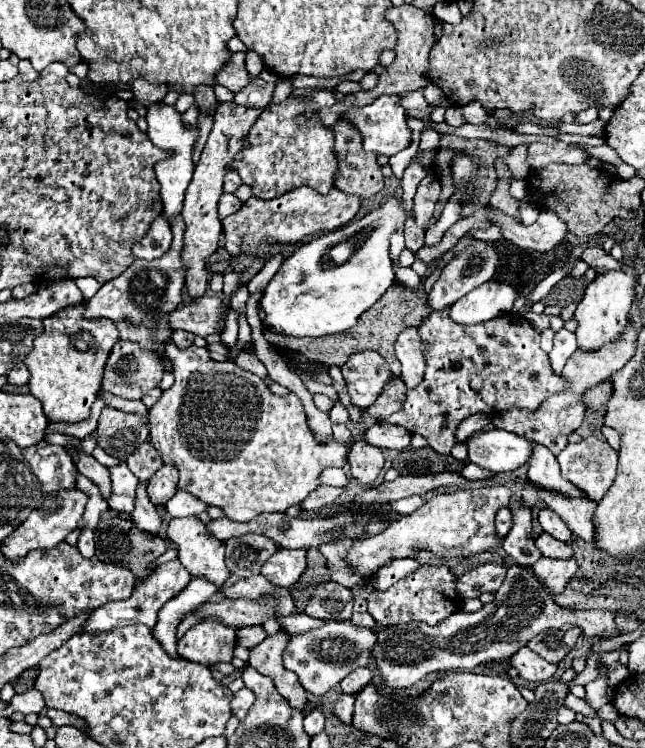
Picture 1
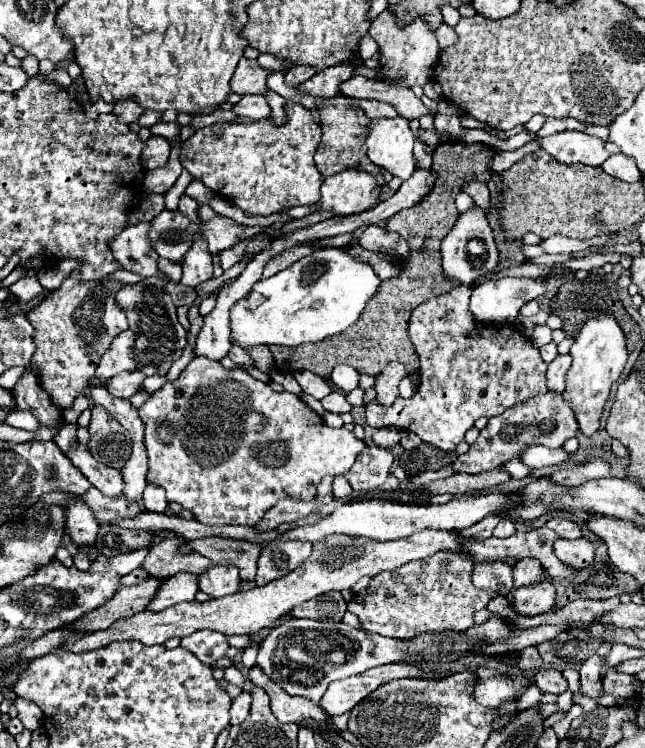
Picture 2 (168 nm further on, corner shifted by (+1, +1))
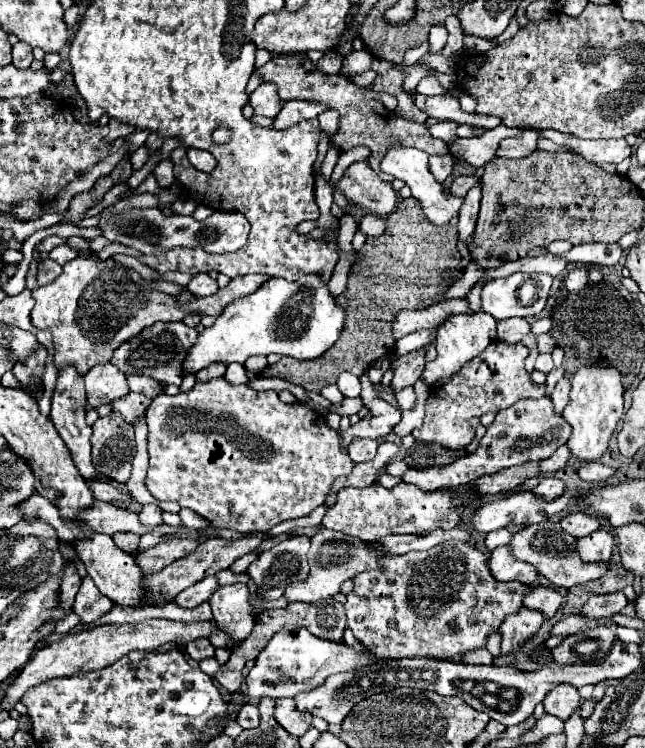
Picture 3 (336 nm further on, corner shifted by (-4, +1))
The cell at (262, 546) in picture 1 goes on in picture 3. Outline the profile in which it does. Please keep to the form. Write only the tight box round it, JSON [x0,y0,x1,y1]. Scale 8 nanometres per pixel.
[136,536,200,574]

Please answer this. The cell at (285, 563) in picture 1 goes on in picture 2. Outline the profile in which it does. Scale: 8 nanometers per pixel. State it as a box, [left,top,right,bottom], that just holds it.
[257,540,311,586]

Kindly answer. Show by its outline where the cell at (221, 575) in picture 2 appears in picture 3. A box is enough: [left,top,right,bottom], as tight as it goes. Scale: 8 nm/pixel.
[210,584,254,642]

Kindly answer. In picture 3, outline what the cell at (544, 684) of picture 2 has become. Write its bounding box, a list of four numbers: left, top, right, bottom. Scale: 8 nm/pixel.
[544,684,582,720]

